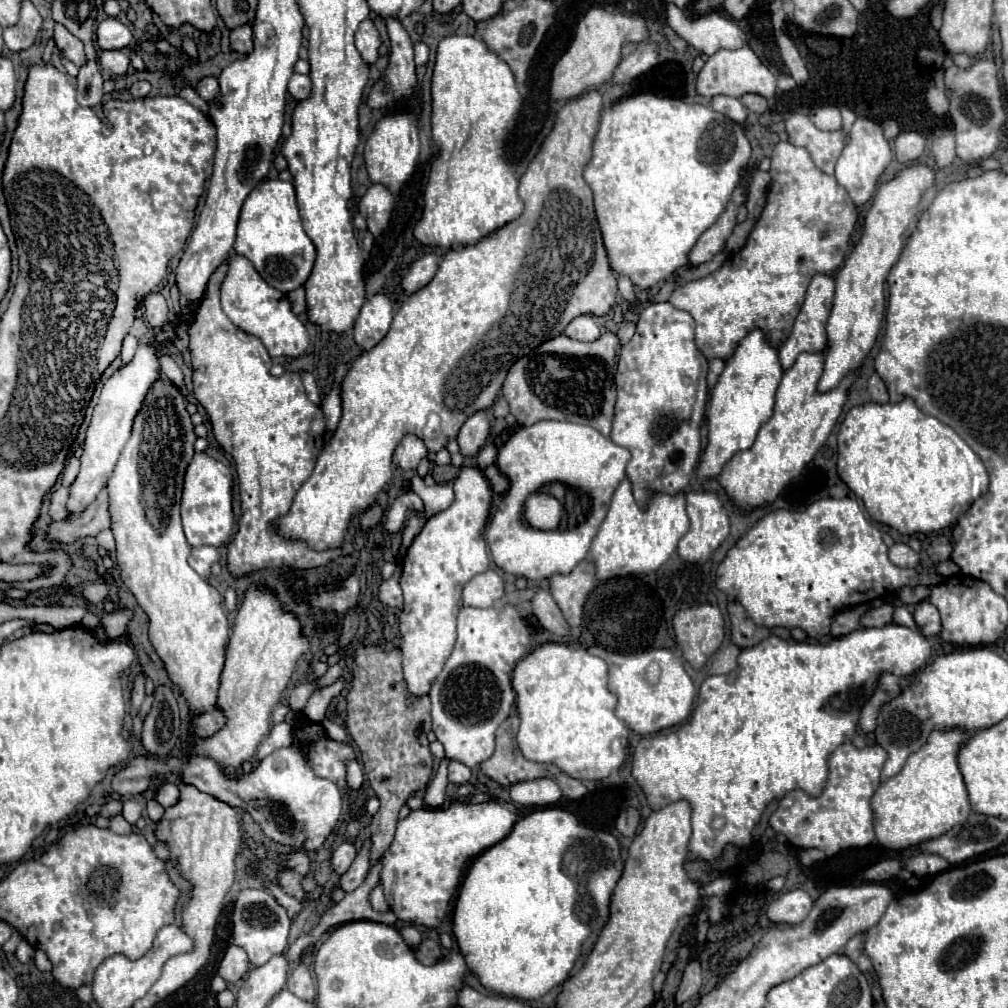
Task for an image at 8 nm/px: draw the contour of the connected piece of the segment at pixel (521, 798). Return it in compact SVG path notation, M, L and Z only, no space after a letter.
M550 778L518 782L510 788L510 798L522 806L552 806L562 798L558 784Z

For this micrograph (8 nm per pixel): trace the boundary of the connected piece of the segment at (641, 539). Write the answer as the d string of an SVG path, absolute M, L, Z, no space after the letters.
M624 480L612 496L610 510L602 522L592 546L590 560L596 568L598 580L628 576L628 574L650 574L658 570L670 554L676 550L678 540L688 532L688 516L684 510L684 494L654 494L648 508L642 510L634 496L632 486Z

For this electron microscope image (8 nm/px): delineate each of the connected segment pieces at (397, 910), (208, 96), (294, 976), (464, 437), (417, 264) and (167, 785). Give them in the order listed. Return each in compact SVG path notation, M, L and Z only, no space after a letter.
M456 800L448 808L412 810L398 822L396 836L384 852L384 868L380 872L386 902L396 918L430 928L438 926L458 890L466 862L506 838L514 822L516 814L496 802L470 804Z
M203 78L196 86L198 95L207 102L212 101L219 93L219 84L217 78Z
M304 964L294 966L292 974L288 976L288 990L294 996L298 996L302 1000L308 1000L308 1002L312 1002L316 998L316 984L312 980L310 970Z
M476 412L472 414L464 426L460 428L460 434L458 434L458 446L460 446L460 454L470 458L470 456L476 456L478 450L484 446L486 438L488 438L488 432L490 432L490 422L488 422L488 416L486 412Z
M424 254L410 266L408 274L402 280L402 288L406 294L414 294L422 286L426 286L438 270L438 254Z
M162 782L162 786L158 786L158 790L154 790L156 794L156 800L168 808L170 804L176 804L178 802L178 796L180 796L180 790L176 786L176 782Z

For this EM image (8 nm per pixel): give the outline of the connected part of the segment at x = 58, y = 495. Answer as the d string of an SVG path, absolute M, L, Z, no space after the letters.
M56 484L54 490L50 492L50 516L52 520L66 520L70 518L70 514L66 512L66 500L68 500L68 488Z

